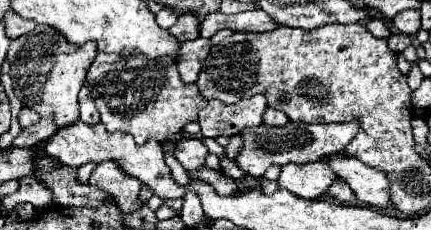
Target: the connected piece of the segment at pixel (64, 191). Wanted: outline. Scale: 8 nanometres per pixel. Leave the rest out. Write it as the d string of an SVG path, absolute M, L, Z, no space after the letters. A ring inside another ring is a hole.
M49 158L39 160L39 180L53 190L53 200L59 206L101 206L111 200L103 190L79 184L75 180L75 168L57 164Z

